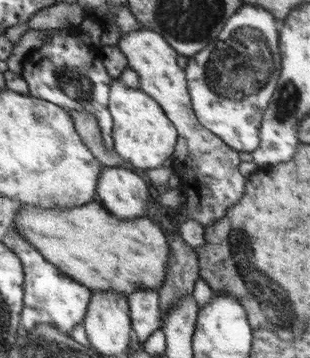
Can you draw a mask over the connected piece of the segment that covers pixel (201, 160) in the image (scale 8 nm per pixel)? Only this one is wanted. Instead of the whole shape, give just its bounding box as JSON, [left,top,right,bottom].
[118,28,247,227]

